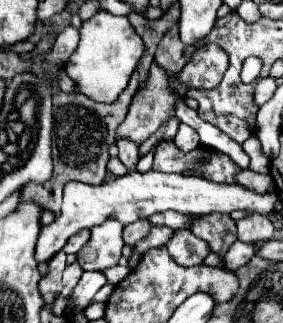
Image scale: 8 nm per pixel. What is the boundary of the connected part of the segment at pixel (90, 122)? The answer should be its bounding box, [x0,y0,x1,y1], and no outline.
[19,71,139,217]

